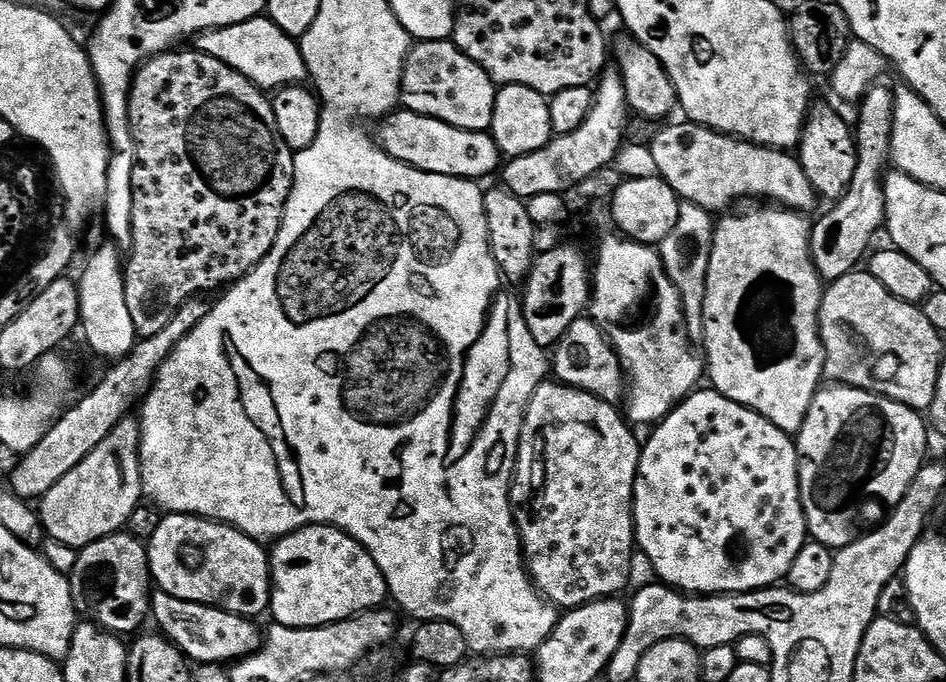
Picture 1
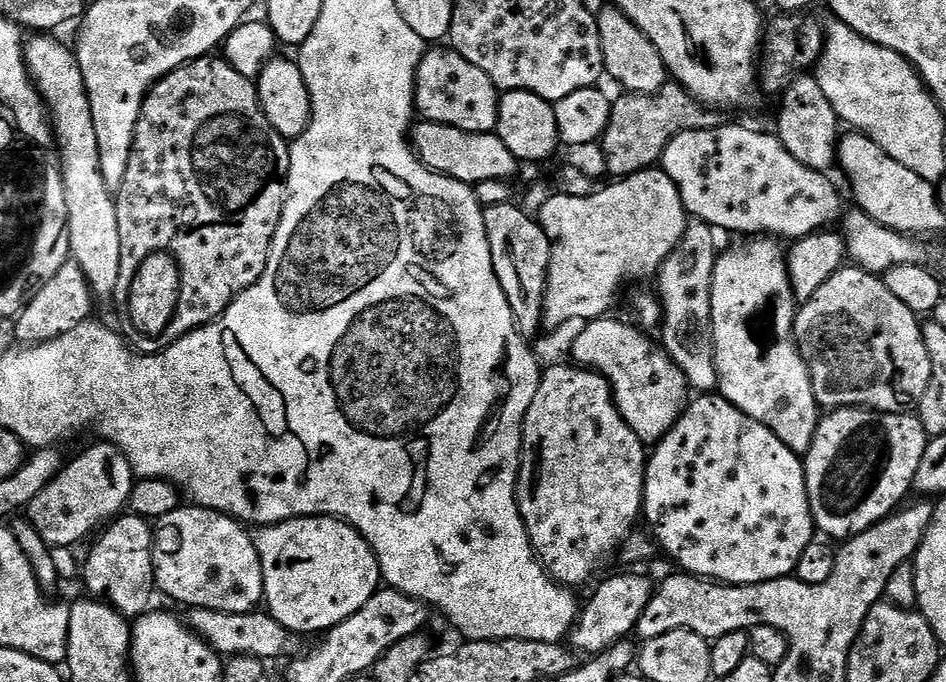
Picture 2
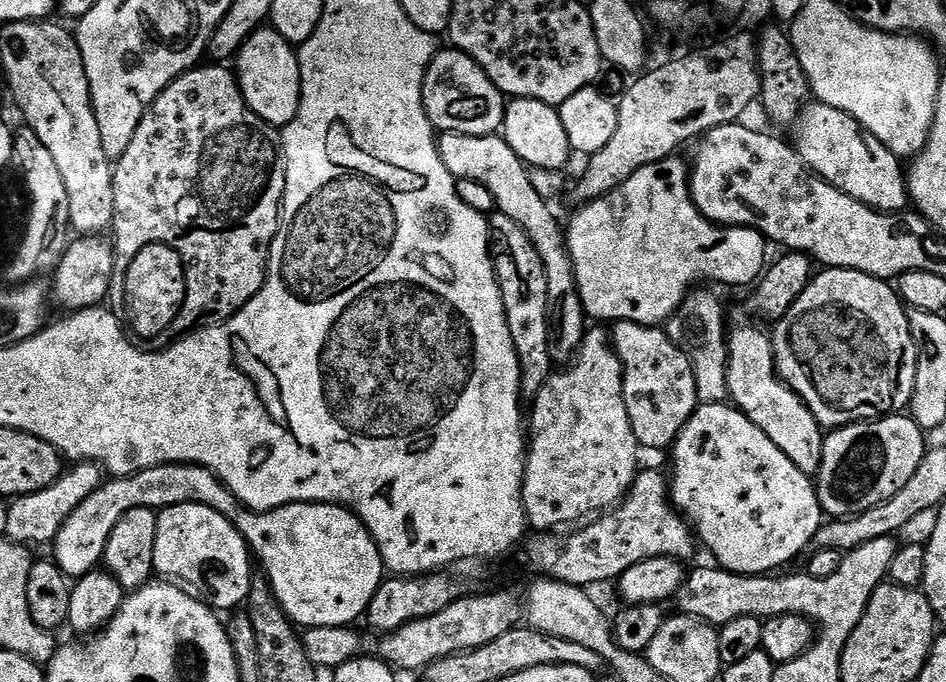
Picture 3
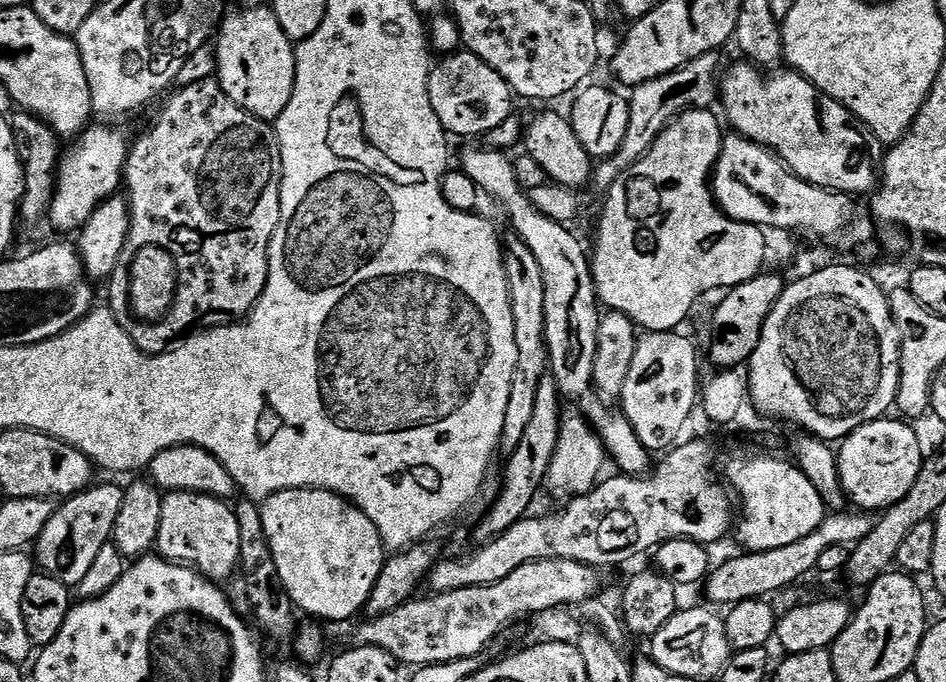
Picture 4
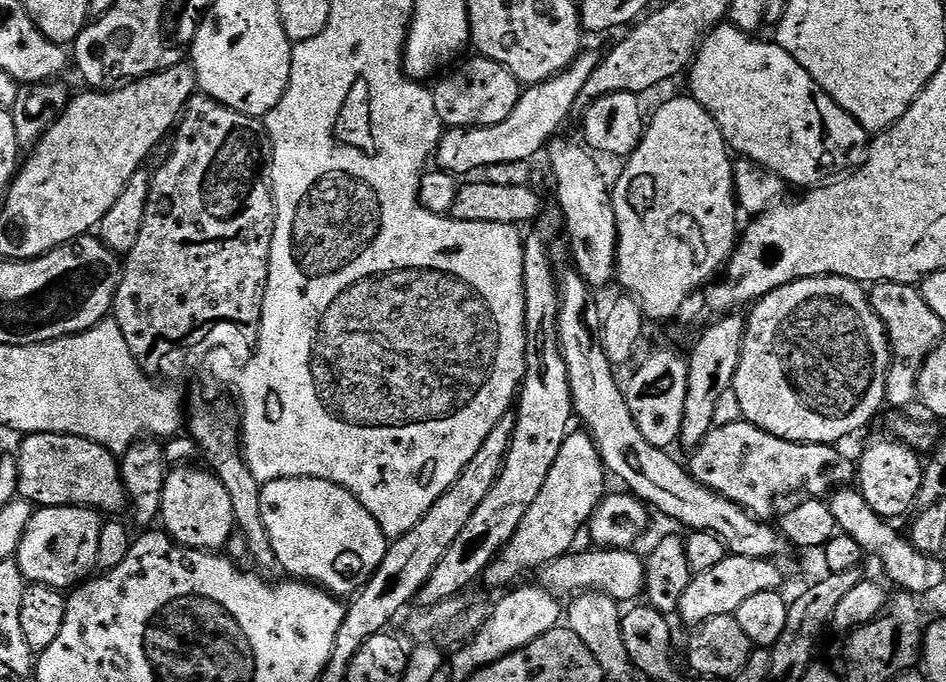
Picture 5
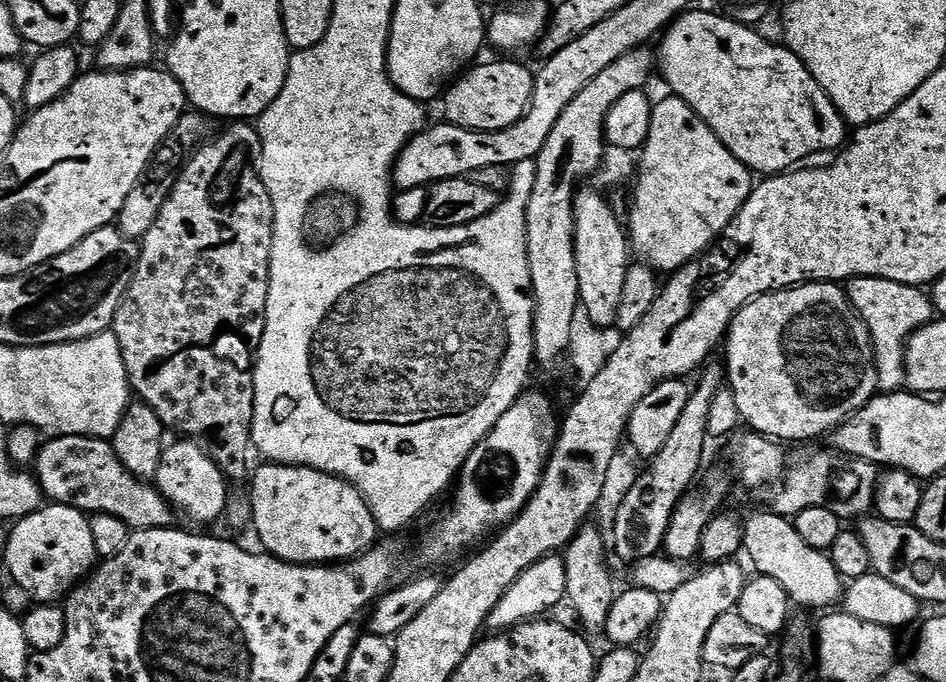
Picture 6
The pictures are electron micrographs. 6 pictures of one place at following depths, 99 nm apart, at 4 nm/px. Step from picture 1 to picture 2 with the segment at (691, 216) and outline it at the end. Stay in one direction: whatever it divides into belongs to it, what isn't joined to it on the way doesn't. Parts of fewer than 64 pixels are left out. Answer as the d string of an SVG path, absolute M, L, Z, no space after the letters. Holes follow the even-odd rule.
M693 219L682 234L678 246L674 246L671 254L664 259L658 273L664 328L662 347L682 370L689 389L696 394L715 393L720 382L712 333L712 283L718 255L716 236L711 226Z

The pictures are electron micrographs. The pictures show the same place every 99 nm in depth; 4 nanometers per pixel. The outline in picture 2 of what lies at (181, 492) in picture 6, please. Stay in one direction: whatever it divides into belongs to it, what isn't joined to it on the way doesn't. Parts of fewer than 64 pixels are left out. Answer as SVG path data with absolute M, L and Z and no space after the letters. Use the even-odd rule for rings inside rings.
M199 506L178 507L155 521L152 553L157 589L188 608L209 608L219 612L250 612L259 609L264 600L262 562L255 539L249 533L247 536L243 530L245 531L231 516Z

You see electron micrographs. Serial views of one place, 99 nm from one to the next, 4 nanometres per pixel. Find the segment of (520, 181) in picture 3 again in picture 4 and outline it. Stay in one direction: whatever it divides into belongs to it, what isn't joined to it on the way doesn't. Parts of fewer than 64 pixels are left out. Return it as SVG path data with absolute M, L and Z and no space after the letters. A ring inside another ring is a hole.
M470 148L462 156L462 171L474 182L488 197L493 196L498 203L504 204L508 211L508 220L512 223L511 231L520 236L530 246L530 254L538 258L538 266L542 266L542 282L546 286L546 346L548 347L548 362L550 375L556 381L556 388L565 401L573 400L585 420L596 430L597 436L604 444L605 453L617 464L619 471L625 476L644 476L649 471L648 460L650 454L638 442L638 434L634 434L634 426L624 417L623 411L607 408L605 401L598 395L595 387L594 362L598 350L598 326L602 315L601 305L598 303L596 283L592 277L592 266L589 253L584 252L578 237L572 233L573 229L566 224L554 222L554 218L546 218L538 206L534 206L531 195L519 184L516 176L513 159L499 149Z

